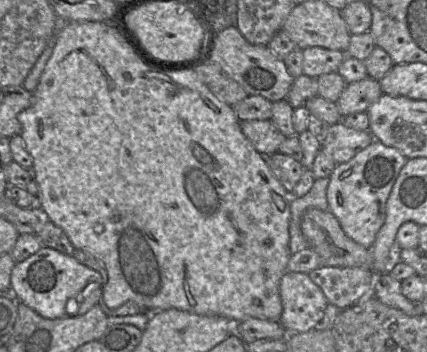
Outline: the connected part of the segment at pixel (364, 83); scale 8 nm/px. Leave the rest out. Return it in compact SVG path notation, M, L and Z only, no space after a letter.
M367 76L357 82L348 83L335 103L345 117L357 112L366 112L382 94L379 81Z

